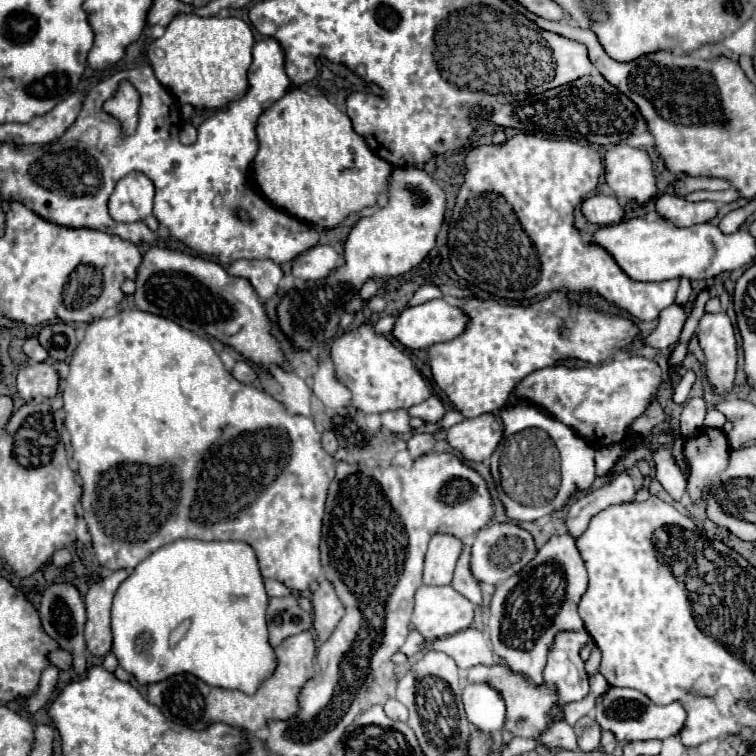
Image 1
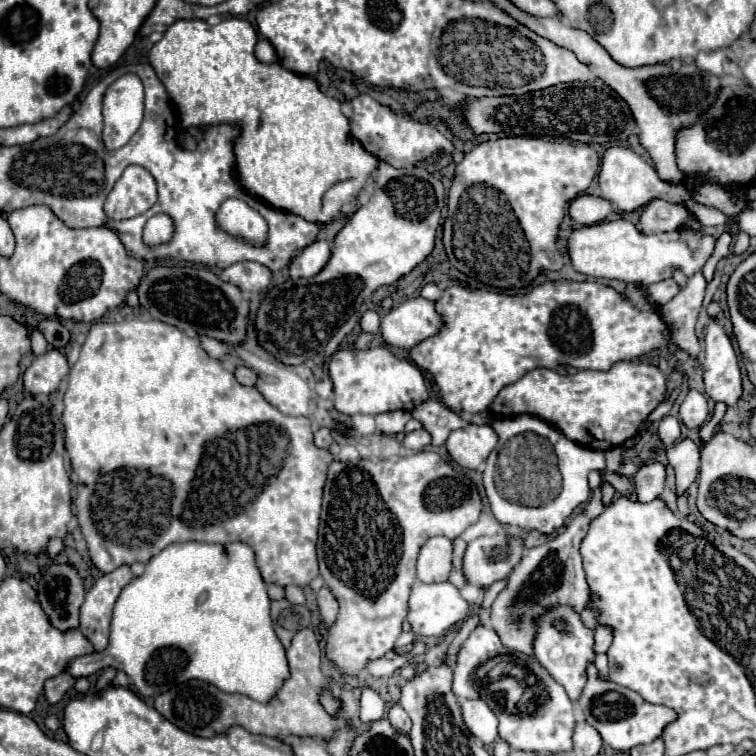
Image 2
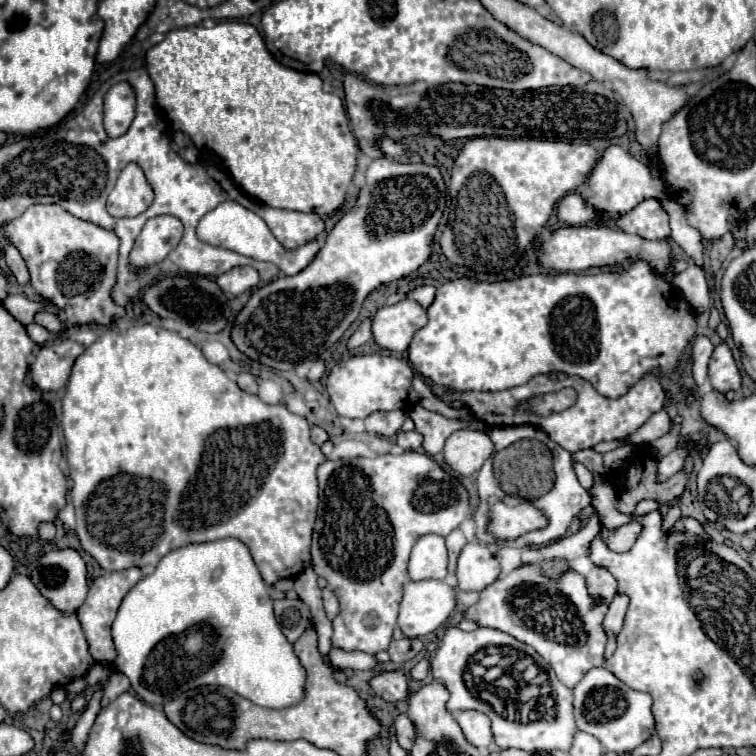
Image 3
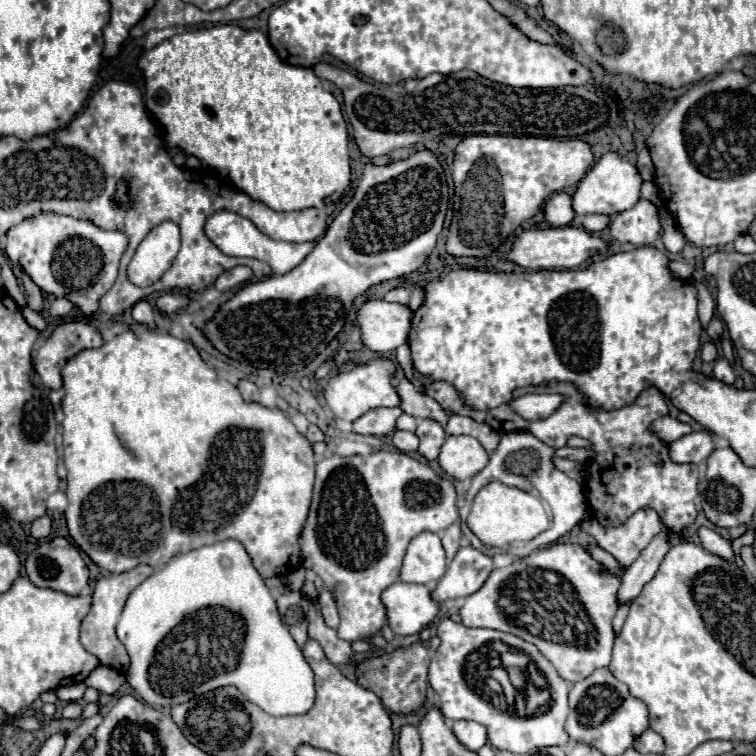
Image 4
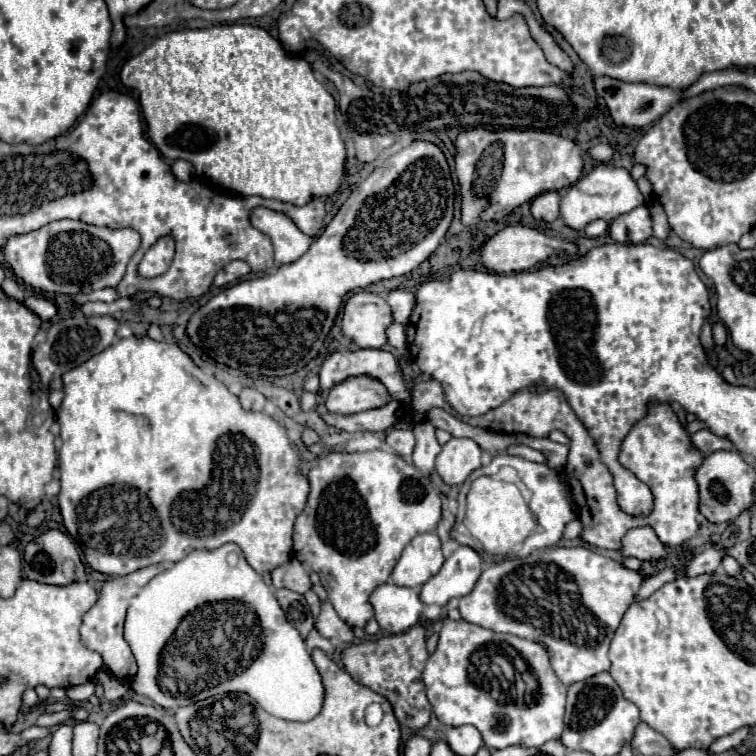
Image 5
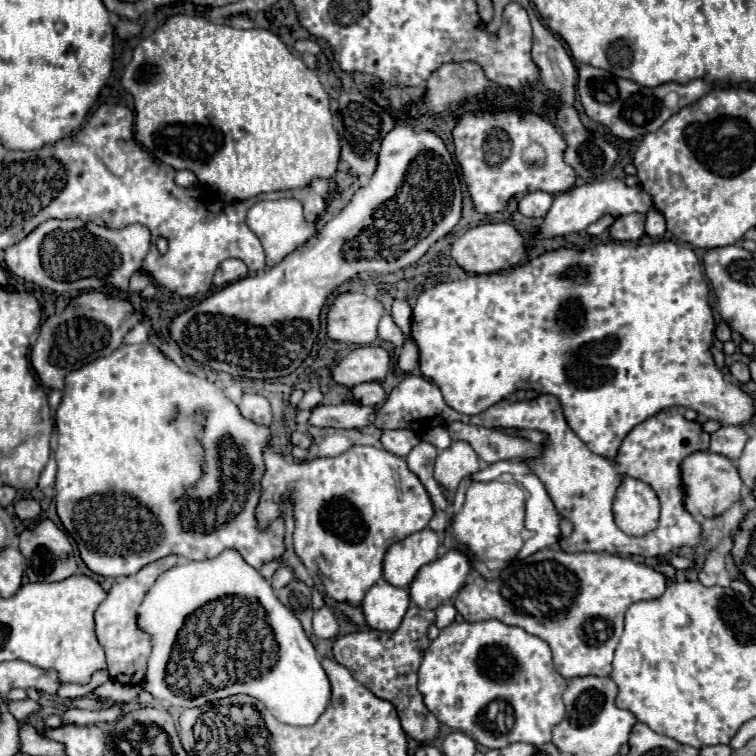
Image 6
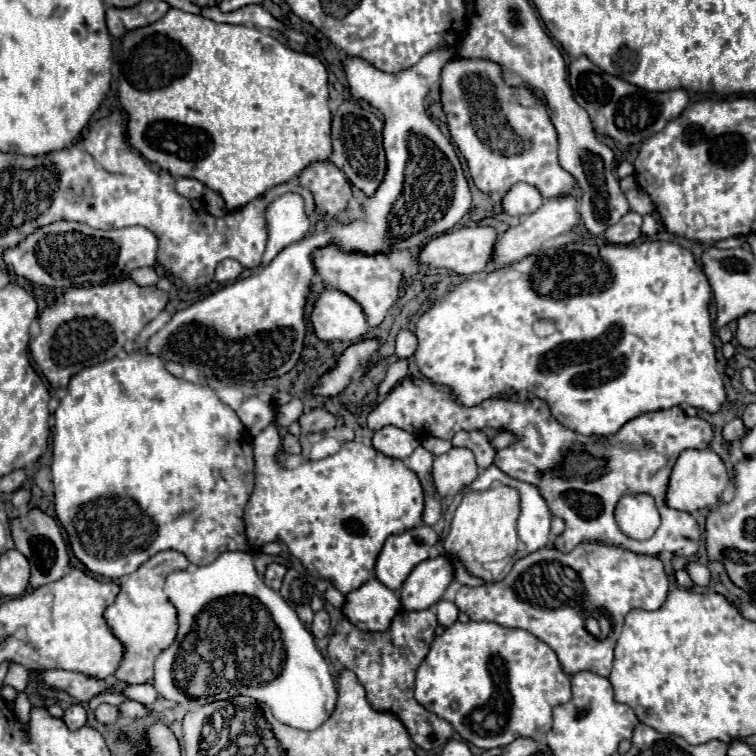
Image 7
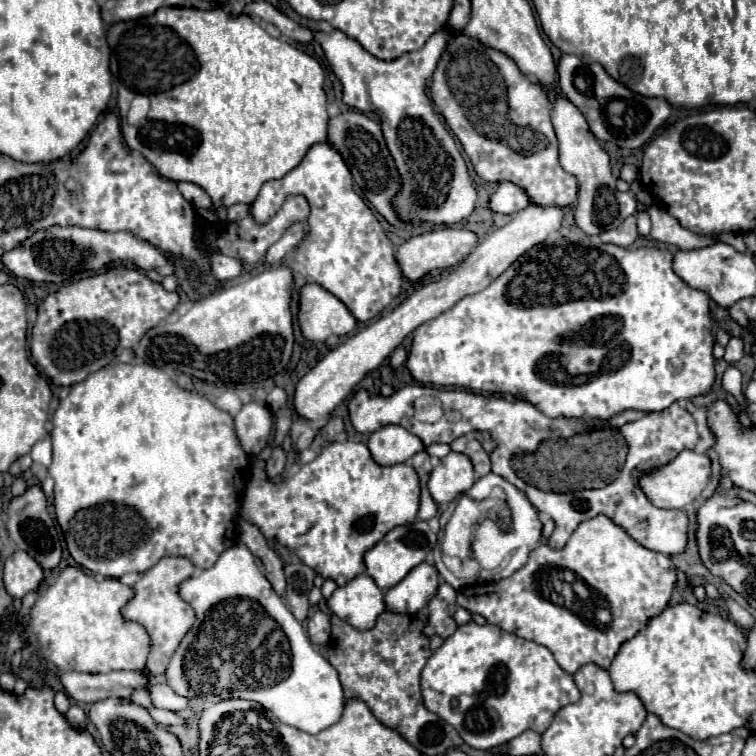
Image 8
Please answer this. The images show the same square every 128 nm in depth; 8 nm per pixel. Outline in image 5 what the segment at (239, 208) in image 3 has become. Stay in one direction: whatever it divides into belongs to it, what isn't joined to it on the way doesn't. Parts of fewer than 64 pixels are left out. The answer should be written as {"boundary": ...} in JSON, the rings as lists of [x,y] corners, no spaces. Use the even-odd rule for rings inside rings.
{"boundary":[[[256,208],[252,214],[252,224],[262,232],[268,232],[274,246],[274,266],[284,266],[298,260],[312,244],[310,236],[304,236],[288,216],[278,212],[268,212],[268,208]]]}

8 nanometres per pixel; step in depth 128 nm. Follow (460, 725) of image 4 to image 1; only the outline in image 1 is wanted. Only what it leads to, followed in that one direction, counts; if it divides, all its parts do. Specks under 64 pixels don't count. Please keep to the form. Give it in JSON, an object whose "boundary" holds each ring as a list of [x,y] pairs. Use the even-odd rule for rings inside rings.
{"boundary":[[[468,682],[464,686],[464,708],[468,720],[482,732],[494,732],[504,726],[506,704],[496,688],[484,682]]]}

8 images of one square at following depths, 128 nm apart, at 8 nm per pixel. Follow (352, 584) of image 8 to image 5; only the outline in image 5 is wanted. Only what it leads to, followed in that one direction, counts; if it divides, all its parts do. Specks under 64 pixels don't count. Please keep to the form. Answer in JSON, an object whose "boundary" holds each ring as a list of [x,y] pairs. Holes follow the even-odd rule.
{"boundary":[[[392,582],[376,588],[370,602],[374,606],[376,620],[386,634],[400,634],[416,626],[426,608],[420,600],[420,588],[404,588]]]}

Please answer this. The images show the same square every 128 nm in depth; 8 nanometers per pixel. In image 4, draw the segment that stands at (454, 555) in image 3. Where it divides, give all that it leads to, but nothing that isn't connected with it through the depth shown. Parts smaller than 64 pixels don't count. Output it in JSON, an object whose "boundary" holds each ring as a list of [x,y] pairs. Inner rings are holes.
{"boundary":[[[456,524],[450,526],[448,530],[444,530],[444,532],[440,534],[440,540],[442,540],[442,546],[444,546],[444,550],[446,550],[448,560],[452,560],[454,554],[458,552],[462,538],[464,538],[464,536],[462,536],[462,530],[460,530],[460,526],[456,526]]]}

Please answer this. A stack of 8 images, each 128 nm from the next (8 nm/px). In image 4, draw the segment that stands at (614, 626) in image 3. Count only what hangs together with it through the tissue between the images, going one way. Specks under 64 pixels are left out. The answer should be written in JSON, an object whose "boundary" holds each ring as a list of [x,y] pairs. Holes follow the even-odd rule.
{"boundary":[[[662,530],[662,532],[656,534],[656,536],[652,538],[652,542],[640,552],[640,556],[634,560],[634,564],[622,574],[622,578],[620,578],[620,588],[618,588],[618,596],[616,596],[618,606],[632,602],[632,600],[640,594],[642,586],[644,586],[648,580],[652,580],[652,576],[656,574],[656,570],[658,570],[658,566],[660,566],[660,560],[666,556],[668,548],[670,548],[668,534],[666,534],[666,530]]]}

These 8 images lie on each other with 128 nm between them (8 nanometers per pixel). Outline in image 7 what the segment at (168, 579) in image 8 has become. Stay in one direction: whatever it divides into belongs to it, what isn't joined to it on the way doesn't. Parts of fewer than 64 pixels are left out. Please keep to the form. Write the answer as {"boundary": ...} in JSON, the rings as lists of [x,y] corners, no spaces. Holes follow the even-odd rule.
{"boundary":[[[164,550],[146,560],[136,572],[122,580],[114,604],[104,610],[104,620],[108,628],[124,646],[122,662],[114,672],[116,680],[128,684],[144,684],[152,680],[156,656],[176,638],[176,608],[172,608],[172,604],[164,600],[162,584],[170,572],[184,568],[188,568],[188,560],[182,552]]]}

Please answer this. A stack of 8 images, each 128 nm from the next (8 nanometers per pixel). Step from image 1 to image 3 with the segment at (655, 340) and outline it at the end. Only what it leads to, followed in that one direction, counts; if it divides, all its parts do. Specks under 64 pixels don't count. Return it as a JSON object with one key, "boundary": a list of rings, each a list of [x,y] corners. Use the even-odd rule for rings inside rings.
{"boundary":[[[666,198],[662,202],[662,208],[668,212],[670,216],[670,228],[672,228],[672,234],[670,238],[684,250],[684,252],[690,252],[692,260],[702,266],[704,262],[704,246],[702,246],[702,234],[688,224],[686,220],[686,212],[684,208],[674,200],[674,198]],[[706,336],[692,338],[692,376],[696,386],[702,386],[708,378],[708,360],[712,356],[714,344]]]}

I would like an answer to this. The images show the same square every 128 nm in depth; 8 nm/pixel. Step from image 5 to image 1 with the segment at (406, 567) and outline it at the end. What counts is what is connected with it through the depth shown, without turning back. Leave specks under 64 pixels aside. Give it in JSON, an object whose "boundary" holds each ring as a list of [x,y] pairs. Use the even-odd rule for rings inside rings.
{"boundary":[[[450,534],[432,536],[424,560],[424,584],[432,584],[432,586],[450,584],[462,546],[464,546],[462,540]]]}

